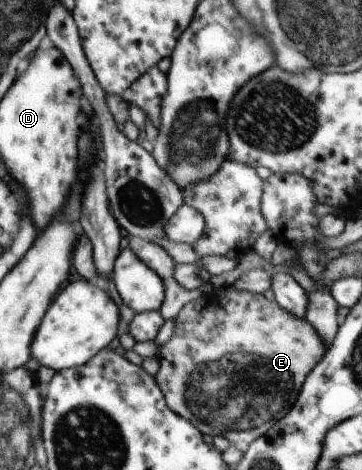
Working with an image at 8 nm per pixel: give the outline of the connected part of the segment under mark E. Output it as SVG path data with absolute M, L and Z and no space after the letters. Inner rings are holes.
M209 284L200 297L179 311L174 320L176 331L157 355L161 367L154 379L169 409L193 423L205 437L221 436L231 444L247 446L265 435L277 424L277 419L287 415L297 401L305 377L325 356L327 348L309 321L281 309L275 300L270 301L263 294L226 288L217 289Z

